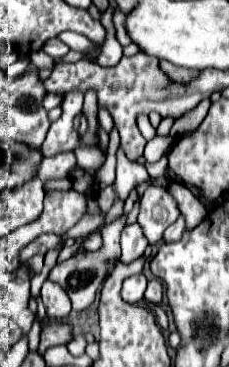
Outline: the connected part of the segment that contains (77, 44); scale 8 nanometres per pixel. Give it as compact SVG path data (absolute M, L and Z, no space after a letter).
M64 31L60 33L57 38L67 44L70 49L74 51L90 52L97 46L83 35L71 31Z

